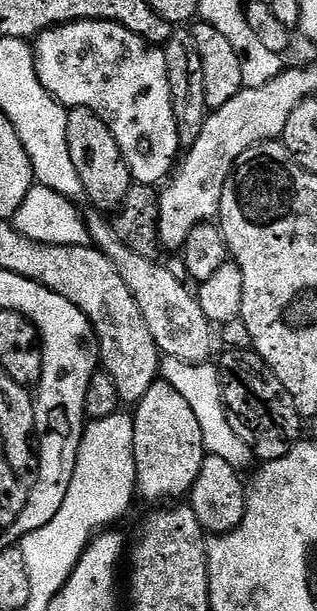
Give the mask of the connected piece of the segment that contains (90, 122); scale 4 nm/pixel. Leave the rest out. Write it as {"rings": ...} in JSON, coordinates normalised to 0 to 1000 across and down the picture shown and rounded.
{"rings":[[[237,175],[218,182],[211,198],[211,244],[224,244],[224,264],[237,264],[237,283],[249,283],[249,296],[268,311],[265,324],[284,326],[290,337],[322,349],[366,347],[382,331],[401,322],[410,306],[423,304],[426,295],[407,283],[407,272],[338,205],[300,185],[287,185],[259,175]]]}

